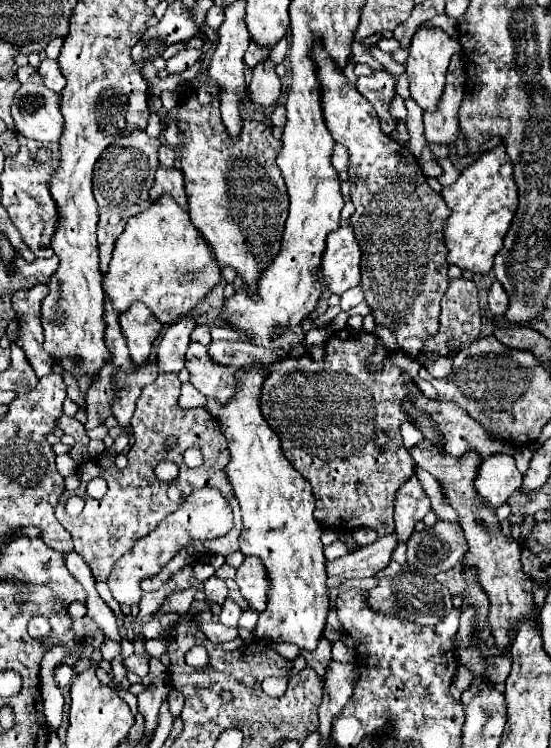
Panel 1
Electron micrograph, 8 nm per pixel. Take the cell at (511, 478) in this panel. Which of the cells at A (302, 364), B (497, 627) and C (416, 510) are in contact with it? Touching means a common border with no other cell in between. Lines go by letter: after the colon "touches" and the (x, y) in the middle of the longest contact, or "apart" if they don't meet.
A: touches (497, 454)
B: touches (477, 491)
C: apart

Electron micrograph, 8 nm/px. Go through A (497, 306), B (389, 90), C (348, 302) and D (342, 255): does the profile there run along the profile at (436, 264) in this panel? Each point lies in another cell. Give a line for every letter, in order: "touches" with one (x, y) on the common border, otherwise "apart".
A: apart
B: touches (373, 108)
C: touches (362, 291)
D: touches (360, 253)

